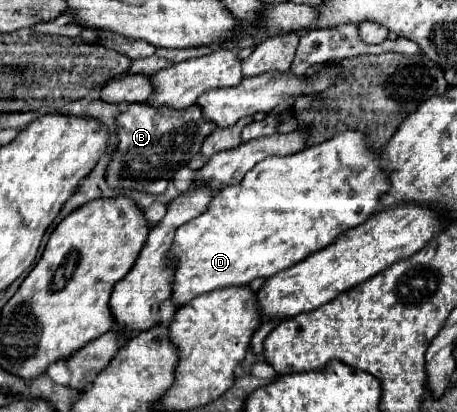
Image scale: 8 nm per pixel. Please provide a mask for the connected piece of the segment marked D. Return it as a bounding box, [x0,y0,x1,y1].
[168,131,390,307]

